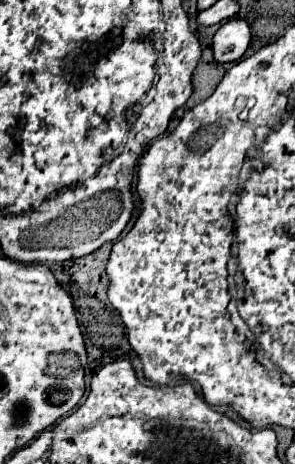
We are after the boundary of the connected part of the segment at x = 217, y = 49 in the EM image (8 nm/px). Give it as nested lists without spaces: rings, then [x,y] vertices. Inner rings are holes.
[[[244,19],[226,21],[214,35],[214,59],[218,63],[238,61],[250,45],[250,25]]]

